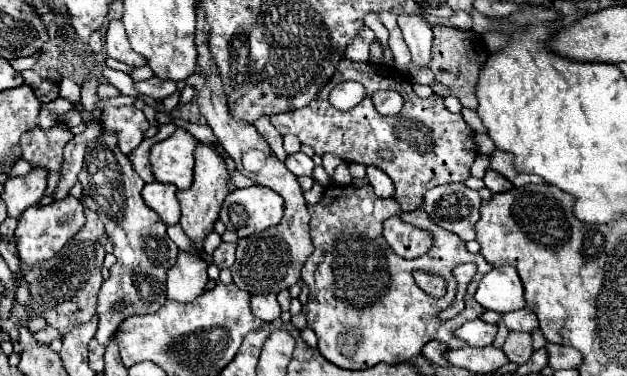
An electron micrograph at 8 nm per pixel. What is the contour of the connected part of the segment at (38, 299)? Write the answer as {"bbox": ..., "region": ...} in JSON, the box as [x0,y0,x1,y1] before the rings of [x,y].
{"bbox":[21,206,105,334],"region":[[[85,206],[85,226],[67,242],[67,246],[55,254],[51,260],[37,264],[31,270],[25,270],[21,264],[21,270],[29,282],[33,308],[47,318],[47,324],[51,324],[61,334],[69,332],[75,324],[89,322],[95,316],[97,308],[97,292],[103,284],[101,268],[105,250],[99,242],[99,238],[105,234],[105,228],[101,226],[101,220],[97,212]]]}

